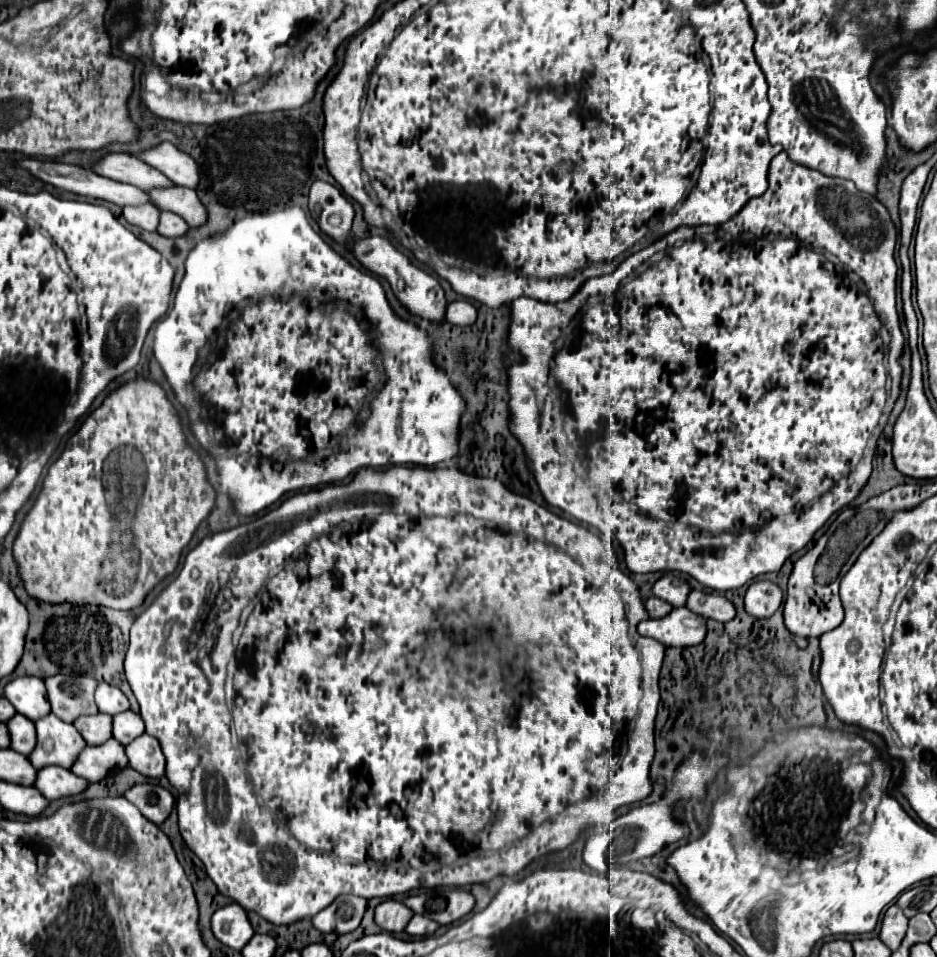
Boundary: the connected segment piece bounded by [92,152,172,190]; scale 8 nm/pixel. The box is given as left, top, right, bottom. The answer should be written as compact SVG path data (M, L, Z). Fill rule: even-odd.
M116 152L104 154L92 166L92 170L104 178L126 182L142 190L156 188L156 186L172 186L172 182L162 172L158 172L156 168L150 168L148 164L128 154L116 154Z

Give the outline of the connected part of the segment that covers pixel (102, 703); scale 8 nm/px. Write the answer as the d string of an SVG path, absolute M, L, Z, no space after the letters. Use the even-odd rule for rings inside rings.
M98 682L98 688L96 688L96 706L100 712L106 712L106 714L118 714L118 712L124 712L130 708L130 702L128 698L122 694L120 688L116 686L110 686L106 682Z

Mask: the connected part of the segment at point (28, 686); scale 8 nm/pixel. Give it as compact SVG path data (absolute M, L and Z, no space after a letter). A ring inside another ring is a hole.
M36 676L14 678L4 686L4 698L30 720L38 720L50 712L50 702L46 698L44 682Z

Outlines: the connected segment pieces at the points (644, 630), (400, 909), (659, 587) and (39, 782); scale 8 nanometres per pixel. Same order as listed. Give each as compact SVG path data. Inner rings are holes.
M674 608L660 620L644 620L638 624L638 634L658 640L664 646L694 646L706 636L706 620L688 608Z
M386 900L374 910L374 922L388 932L402 932L412 916L414 912L396 900Z
M666 574L666 576L658 578L656 584L652 586L652 594L656 598L670 602L672 606L684 606L688 592L690 592L688 582L676 574Z
M44 766L38 770L36 774L36 782L34 788L40 790L40 794L46 800L54 800L60 796L68 796L68 794L78 794L88 786L88 782L76 774L72 774L66 768L60 766Z

